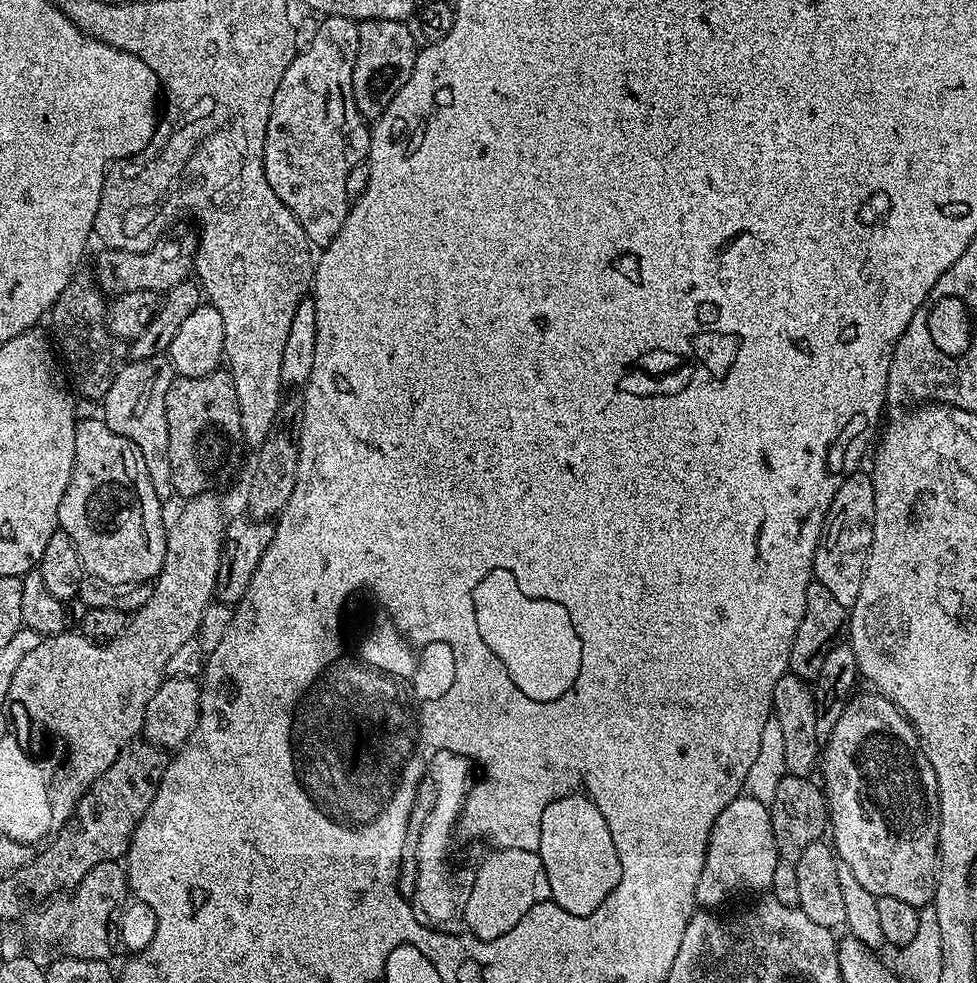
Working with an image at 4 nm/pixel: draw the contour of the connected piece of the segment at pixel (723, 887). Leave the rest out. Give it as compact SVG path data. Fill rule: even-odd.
M737 796L714 822L708 839L706 862L702 878L698 878L696 902L701 909L716 910L723 900L739 892L760 892L771 889L774 870L782 863L775 846L769 805L758 802L753 796Z

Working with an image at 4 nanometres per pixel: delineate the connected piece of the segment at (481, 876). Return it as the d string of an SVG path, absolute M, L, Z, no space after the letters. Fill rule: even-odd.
M518 850L510 853L512 864L505 868L482 868L472 866L472 894L468 902L468 920L474 930L486 938L498 936L514 924L522 912L536 900L542 900L548 894L548 872L538 858Z

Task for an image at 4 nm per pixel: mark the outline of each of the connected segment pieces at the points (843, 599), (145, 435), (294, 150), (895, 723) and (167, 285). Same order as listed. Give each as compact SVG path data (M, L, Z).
M857 470L849 472L844 477L842 486L838 486L838 494L830 502L830 510L824 519L824 530L820 537L820 544L814 554L812 575L814 579L830 590L831 596L842 605L851 609L854 602L858 602L858 594L862 591L862 574L866 570L866 558L870 550L870 542L874 538L874 486L871 475L867 471Z
M167 355L132 360L125 363L124 369L114 378L114 386L105 394L102 401L102 419L122 438L130 438L146 462L146 474L160 496L161 501L173 499L172 479L170 478L170 430L166 422L166 390L170 390L174 373Z
M325 16L319 21L314 42L306 49L297 51L296 56L286 66L286 74L282 74L282 82L278 82L278 90L274 94L274 102L270 106L270 118L266 126L266 138L264 139L264 173L266 182L270 182L270 190L282 198L282 202L294 214L294 218L302 226L306 234L308 243L317 249L323 250L326 245L336 237L338 230L342 230L342 222L346 222L350 211L350 201L346 194L346 178L350 178L350 170L354 166L365 163L368 159L368 147L372 133L354 102L354 86L352 85L352 75L354 74L354 58L358 58L358 30L359 23L345 16Z
M875 690L867 691L861 696L860 693L853 695L846 710L842 710L842 718L838 718L838 722L835 723L830 738L823 741L822 744L822 759L818 764L818 772L819 775L824 775L822 789L827 797L830 832L831 834L833 832L831 843L834 845L839 863L850 866L854 878L858 878L859 884L866 886L866 890L870 890L870 894L874 894L876 897L898 898L902 902L910 902L910 906L919 910L931 905L936 893L936 847L938 846L938 822L940 821L938 786L934 778L934 770L926 758L924 748L920 745L920 739L914 726L901 714L898 706L894 706L894 702L890 702Z
M193 231L182 233L180 240L167 239L161 239L148 252L100 250L96 256L95 283L108 294L119 294L130 290L150 290L163 294L178 286L178 282L189 279L193 271L198 236Z

